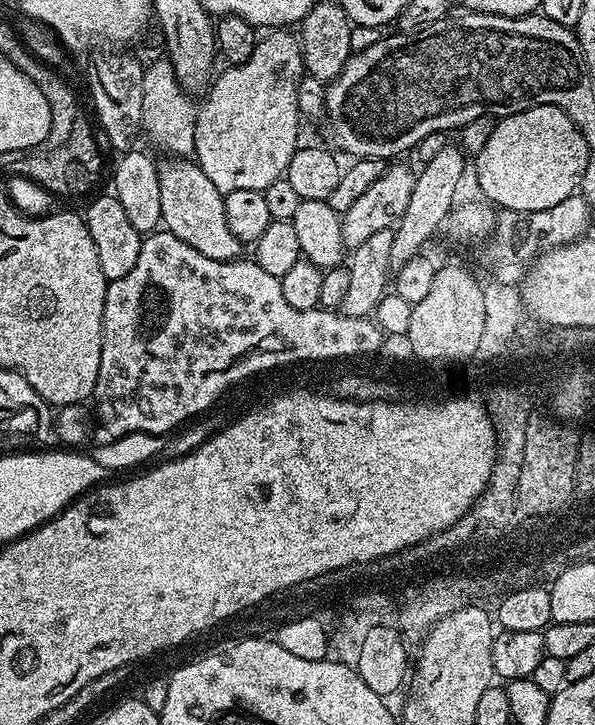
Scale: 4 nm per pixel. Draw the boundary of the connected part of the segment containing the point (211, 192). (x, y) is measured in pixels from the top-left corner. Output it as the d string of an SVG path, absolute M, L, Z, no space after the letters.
M168 158L165 164L159 165L158 190L162 190L162 214L160 215L163 227L174 238L182 238L186 246L194 246L198 254L206 254L206 258L215 260L234 260L241 255L242 245L234 234L230 234L230 225L226 222L226 210L224 209L224 193L218 191L214 182L202 174L202 170L195 162L188 158Z

